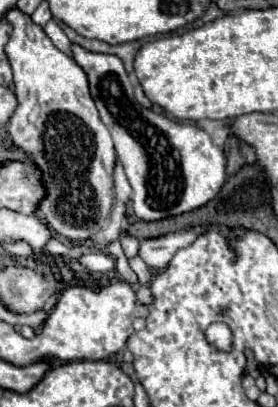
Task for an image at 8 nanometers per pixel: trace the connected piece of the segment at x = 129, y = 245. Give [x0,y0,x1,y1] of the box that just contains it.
[120,235,140,259]

